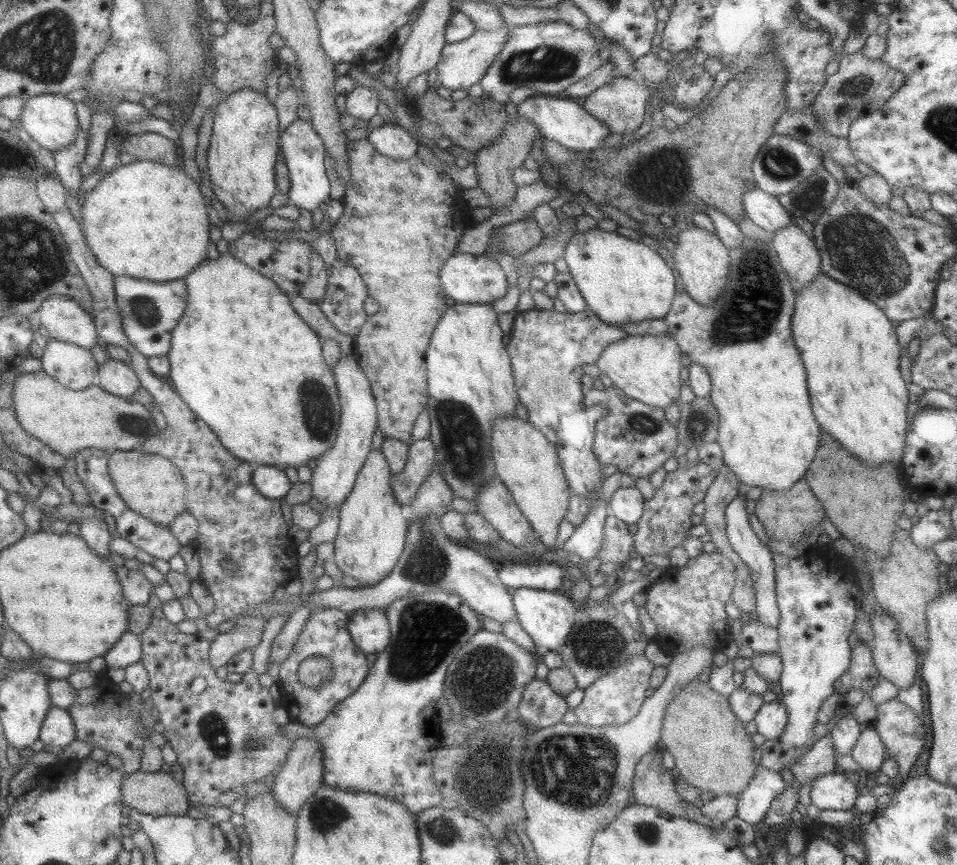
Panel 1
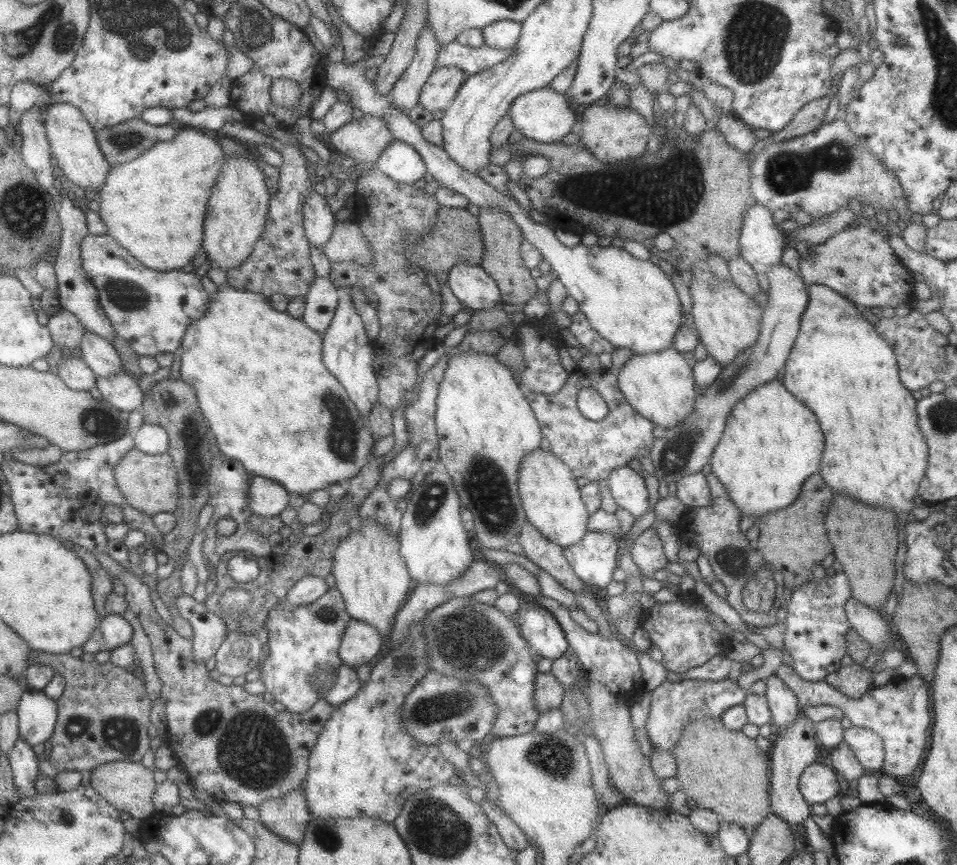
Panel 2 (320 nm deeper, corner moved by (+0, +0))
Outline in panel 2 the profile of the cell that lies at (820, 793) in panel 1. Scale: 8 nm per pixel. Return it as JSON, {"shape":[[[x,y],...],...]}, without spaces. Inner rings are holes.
{"shape":[[[815,761],[806,766],[798,778],[798,789],[803,800],[811,806],[823,804],[828,798],[837,795],[839,784],[835,773],[831,767]]]}

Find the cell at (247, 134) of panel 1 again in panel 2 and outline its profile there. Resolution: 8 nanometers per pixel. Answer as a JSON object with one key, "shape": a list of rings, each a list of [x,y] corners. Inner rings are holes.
{"shape":[[[226,156],[212,184],[203,220],[201,248],[212,268],[237,268],[251,254],[266,223],[269,197],[263,173],[255,162],[248,156]]]}

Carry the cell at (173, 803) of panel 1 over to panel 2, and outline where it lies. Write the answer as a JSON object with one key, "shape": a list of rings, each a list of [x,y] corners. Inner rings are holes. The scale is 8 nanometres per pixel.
{"shape":[[[104,762],[90,770],[89,784],[101,798],[115,807],[115,810],[127,813],[133,819],[141,821],[141,819],[146,819],[156,812],[151,804],[151,795],[156,785],[153,781],[152,770],[143,767],[140,762]]]}

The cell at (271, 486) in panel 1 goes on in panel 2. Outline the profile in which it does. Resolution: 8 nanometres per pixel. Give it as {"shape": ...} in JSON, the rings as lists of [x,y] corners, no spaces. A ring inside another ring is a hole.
{"shape":[[[251,476],[248,486],[250,511],[259,516],[277,516],[288,506],[288,494],[279,482]]]}

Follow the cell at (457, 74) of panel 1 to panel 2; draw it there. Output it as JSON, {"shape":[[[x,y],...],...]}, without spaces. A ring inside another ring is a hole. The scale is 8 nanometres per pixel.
{"shape":[[[454,66],[435,68],[421,87],[418,103],[431,113],[444,111],[465,77],[466,74]]]}

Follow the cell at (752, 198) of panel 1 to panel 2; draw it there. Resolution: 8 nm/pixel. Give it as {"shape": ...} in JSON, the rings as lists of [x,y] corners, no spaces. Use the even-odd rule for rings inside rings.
{"shape":[[[754,203],[751,208],[747,209],[744,215],[738,245],[739,255],[742,256],[742,259],[747,262],[756,273],[760,272],[765,276],[766,272],[772,266],[780,263],[781,252],[788,245],[788,242],[785,232],[773,222],[771,212],[764,206]]]}

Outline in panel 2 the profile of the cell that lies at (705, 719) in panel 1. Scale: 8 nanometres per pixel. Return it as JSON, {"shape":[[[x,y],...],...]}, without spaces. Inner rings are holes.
{"shape":[[[705,716],[703,718],[698,718],[697,720],[691,720],[686,723],[684,729],[682,730],[681,736],[679,740],[674,744],[674,749],[671,752],[672,756],[676,760],[676,778],[679,782],[679,785],[683,787],[684,793],[688,798],[691,799],[695,803],[696,807],[705,808],[706,810],[711,810],[715,812],[720,818],[721,822],[731,822],[733,824],[739,825],[743,831],[745,831],[745,835],[748,838],[751,837],[753,831],[755,831],[755,827],[761,823],[761,820],[765,819],[767,815],[770,813],[770,777],[768,771],[768,753],[765,753],[755,745],[755,741],[747,736],[743,735],[741,731],[735,730],[727,730],[720,721],[719,717],[711,718],[709,716]]]}

